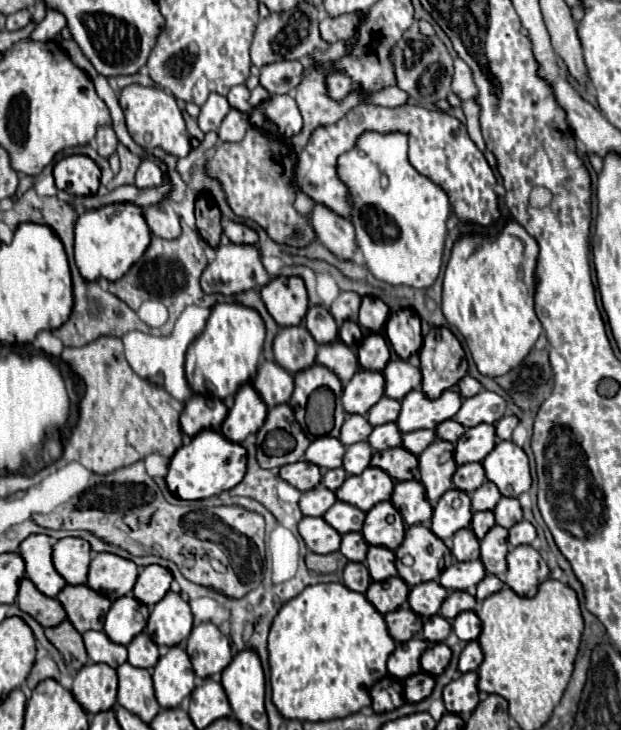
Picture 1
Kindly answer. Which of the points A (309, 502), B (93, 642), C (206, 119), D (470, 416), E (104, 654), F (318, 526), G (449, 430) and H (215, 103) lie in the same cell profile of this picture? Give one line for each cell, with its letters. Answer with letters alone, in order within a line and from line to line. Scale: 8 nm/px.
A
B E
C H
D
F
G

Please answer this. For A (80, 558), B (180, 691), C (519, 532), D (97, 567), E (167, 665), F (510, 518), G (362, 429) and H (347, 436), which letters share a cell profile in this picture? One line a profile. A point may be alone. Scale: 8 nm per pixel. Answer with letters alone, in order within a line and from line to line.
A
B E
C
D
F
G H

